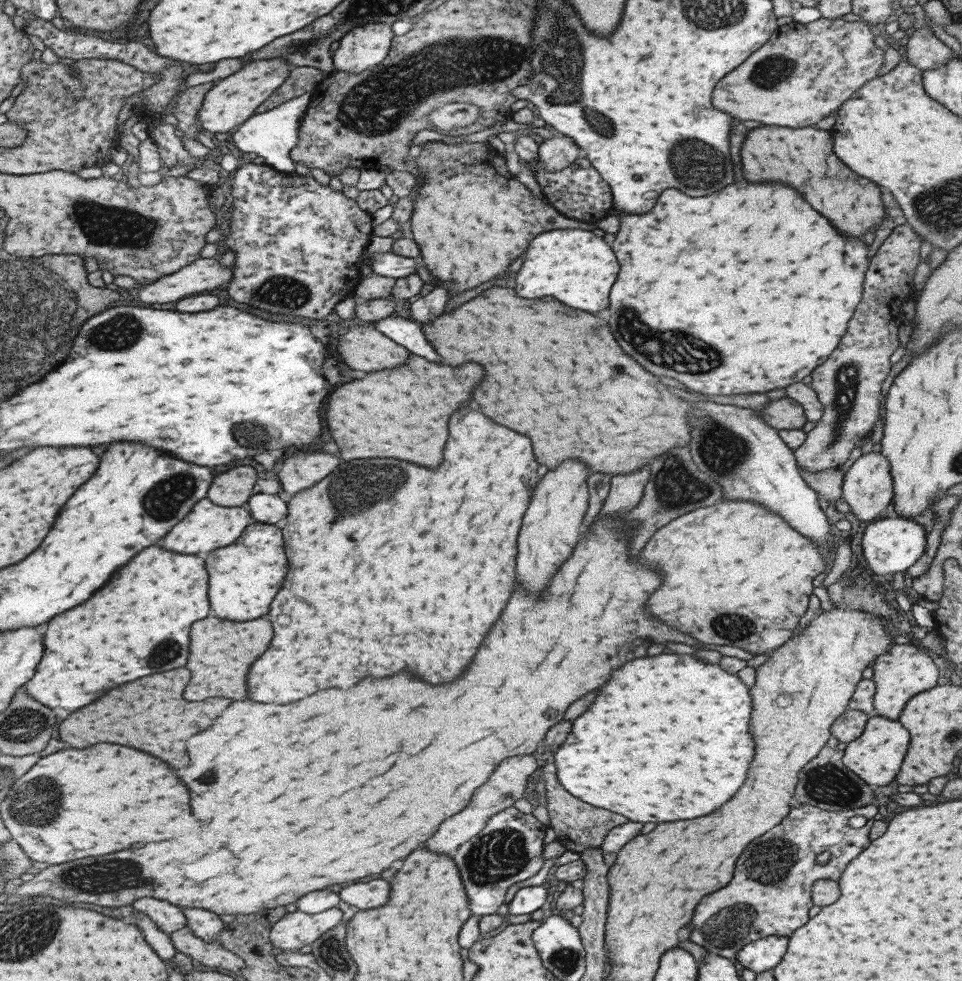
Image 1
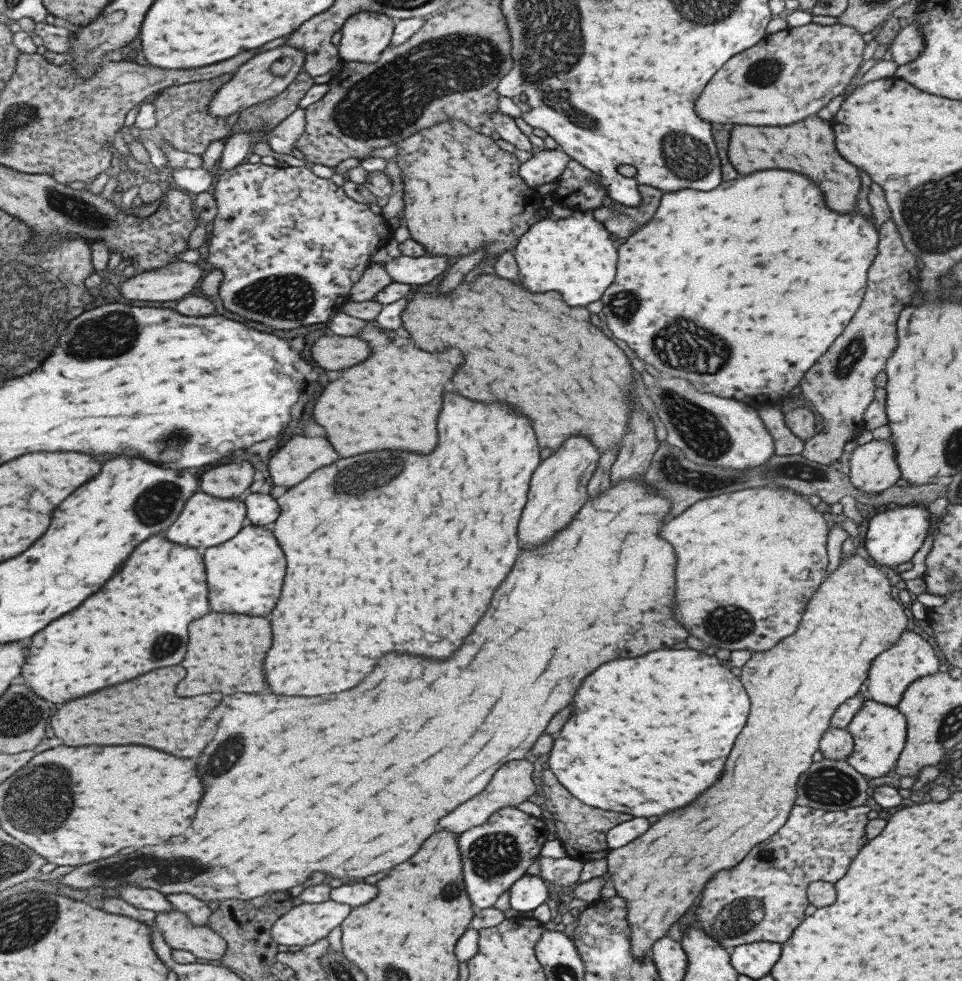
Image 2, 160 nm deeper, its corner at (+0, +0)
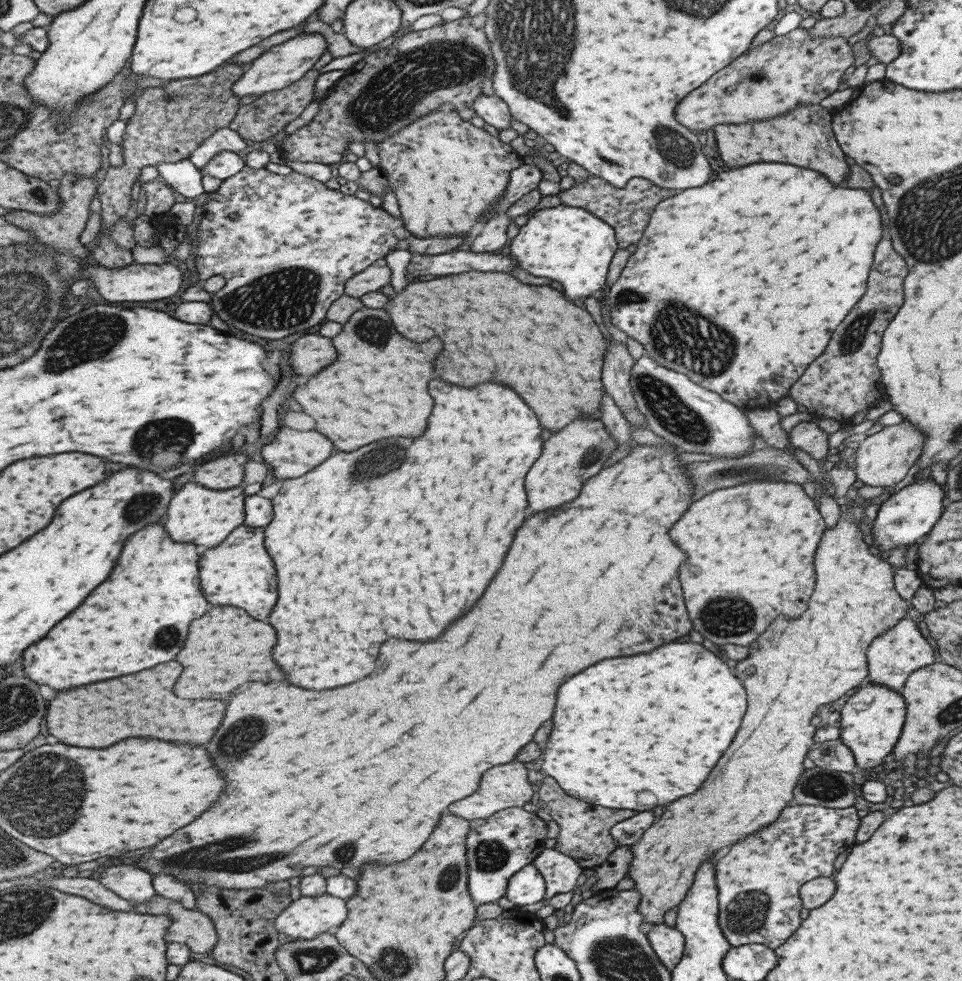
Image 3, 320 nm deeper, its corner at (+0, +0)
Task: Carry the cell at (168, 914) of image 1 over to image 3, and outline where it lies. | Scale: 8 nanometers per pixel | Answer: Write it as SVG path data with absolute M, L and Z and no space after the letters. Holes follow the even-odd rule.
M138 861L107 865L99 880L115 894L135 903L150 901L158 894L154 887L154 877L146 868L140 867Z

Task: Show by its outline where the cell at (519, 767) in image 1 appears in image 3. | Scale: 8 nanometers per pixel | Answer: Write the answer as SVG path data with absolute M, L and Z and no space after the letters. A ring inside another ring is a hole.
M511 761L507 764L500 764L488 768L480 776L478 787L471 796L465 796L453 804L447 806L447 810L455 816L461 816L470 822L487 818L494 812L509 807L521 807L528 802L533 794L529 781L527 781L527 770L522 762Z

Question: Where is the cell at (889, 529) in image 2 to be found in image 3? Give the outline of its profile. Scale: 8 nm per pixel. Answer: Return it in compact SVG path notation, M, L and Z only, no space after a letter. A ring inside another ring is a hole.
M927 477L912 485L906 485L899 492L889 496L885 502L879 506L875 519L870 528L873 537L869 542L875 544L879 552L888 555L889 551L899 545L907 546L918 543L931 528L937 523L945 508L944 488L936 484L932 478Z

